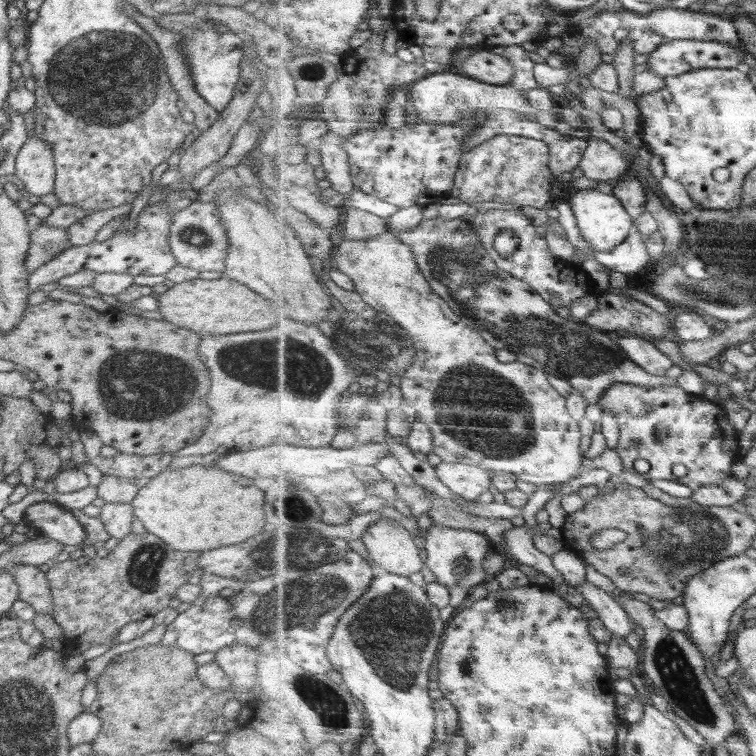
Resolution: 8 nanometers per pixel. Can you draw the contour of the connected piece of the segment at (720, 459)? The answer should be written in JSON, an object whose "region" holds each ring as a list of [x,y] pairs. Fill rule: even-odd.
{"region":[[[618,383],[606,390],[599,404],[604,412],[614,412],[618,418],[621,440],[616,450],[622,455],[628,471],[636,473],[636,462],[644,458],[651,463],[651,470],[642,474],[646,479],[674,480],[689,486],[694,492],[736,477],[734,466],[742,460],[742,446],[738,446],[740,430],[730,420],[726,407],[716,400],[706,399],[701,393],[688,392],[679,384],[652,388]],[[647,402],[652,404],[650,409],[647,409]],[[662,423],[666,425],[668,435],[659,440],[658,424]],[[676,464],[684,464],[689,469],[688,474],[676,476]]]}

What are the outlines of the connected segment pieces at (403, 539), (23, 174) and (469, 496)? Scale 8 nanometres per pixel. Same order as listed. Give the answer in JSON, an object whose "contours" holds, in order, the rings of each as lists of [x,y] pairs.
{"contours":[[[[382,520],[382,523],[372,526],[363,537],[363,542],[379,571],[409,577],[422,573],[427,566],[415,538],[412,538],[408,528],[395,520],[394,523]]],[[[38,136],[28,137],[16,156],[15,175],[24,183],[28,193],[37,197],[53,194],[55,188],[55,162],[52,146],[38,138]]],[[[444,461],[437,466],[440,478],[464,500],[476,500],[494,487],[492,472],[476,465]]]]}

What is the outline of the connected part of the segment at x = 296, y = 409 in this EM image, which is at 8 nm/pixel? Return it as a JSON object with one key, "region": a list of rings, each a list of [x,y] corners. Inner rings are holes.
{"region":[[[290,320],[288,326],[286,326],[286,322],[280,322],[280,326],[274,326],[274,328],[264,330],[264,332],[240,332],[240,334],[228,334],[228,336],[201,336],[201,338],[202,340],[198,344],[198,353],[201,354],[204,362],[206,362],[205,365],[208,367],[211,382],[210,392],[207,394],[207,403],[211,412],[210,424],[204,430],[204,434],[198,438],[198,442],[177,450],[174,453],[174,458],[210,454],[211,452],[216,452],[220,446],[224,446],[231,451],[254,450],[270,446],[270,444],[295,444],[312,448],[331,446],[332,440],[336,438],[336,434],[340,430],[338,426],[338,414],[340,414],[338,404],[340,404],[342,396],[346,395],[348,388],[352,388],[352,384],[357,382],[359,372],[342,358],[342,354],[338,353],[338,350],[335,348],[334,340],[328,338],[316,323],[312,325],[310,323],[298,322],[298,320]]]}

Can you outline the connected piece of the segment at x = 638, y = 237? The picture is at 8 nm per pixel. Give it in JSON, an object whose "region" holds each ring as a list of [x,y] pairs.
{"region":[[[636,228],[621,246],[608,250],[608,252],[594,251],[592,256],[600,260],[602,264],[626,275],[640,272],[652,260],[646,239],[644,239],[642,231],[638,231]]]}

